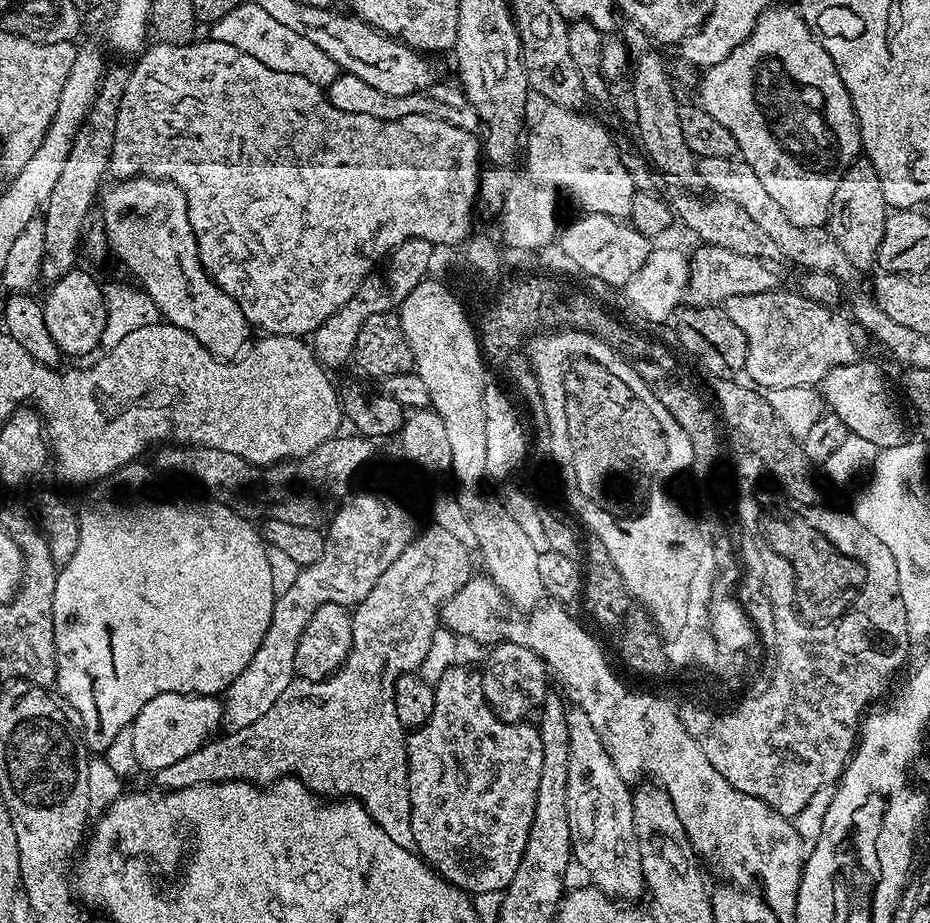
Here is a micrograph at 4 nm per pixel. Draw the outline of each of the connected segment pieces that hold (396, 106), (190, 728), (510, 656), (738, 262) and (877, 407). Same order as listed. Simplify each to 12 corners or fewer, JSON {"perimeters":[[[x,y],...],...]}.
{"perimeters":[[[345,72],[327,85],[338,110],[397,120],[419,112],[460,124],[459,87],[433,83],[409,96],[384,94]],[[158,694],[132,723],[155,774],[220,727],[217,697]],[[505,640],[480,685],[505,724],[535,713],[549,695],[544,659]],[[701,243],[688,265],[687,303],[777,287],[771,263]],[[858,360],[824,376],[825,405],[878,450],[905,443],[883,370]]]}

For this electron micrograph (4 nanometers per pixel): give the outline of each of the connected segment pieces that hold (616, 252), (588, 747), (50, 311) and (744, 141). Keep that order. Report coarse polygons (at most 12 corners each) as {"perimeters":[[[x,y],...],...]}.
{"perimeters":[[[581,215],[558,245],[576,268],[627,286],[653,241],[631,223]],[[568,712],[577,865],[620,902],[645,895],[633,789]],[[77,266],[42,300],[65,357],[97,351],[106,330],[101,281]],[[795,7],[703,73],[699,107],[799,228],[861,155]]]}

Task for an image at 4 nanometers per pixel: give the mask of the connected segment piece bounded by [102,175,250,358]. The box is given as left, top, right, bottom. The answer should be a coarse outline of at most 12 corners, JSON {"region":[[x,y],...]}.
{"region":[[138,175],[102,196],[107,247],[211,356],[249,343],[202,266],[184,191]]}

